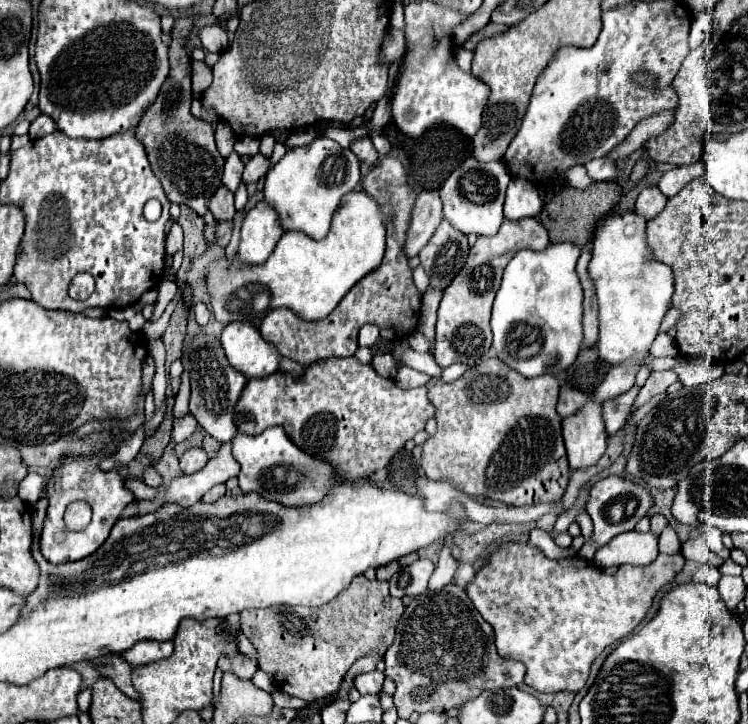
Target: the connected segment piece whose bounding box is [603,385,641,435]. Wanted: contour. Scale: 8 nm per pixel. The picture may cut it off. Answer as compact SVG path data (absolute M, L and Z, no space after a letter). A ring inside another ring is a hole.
M635 385L625 395L619 395L615 399L609 399L603 403L603 419L605 419L605 427L607 427L609 435L615 435L625 425L627 417L631 415L631 409L633 409L639 389L641 387Z

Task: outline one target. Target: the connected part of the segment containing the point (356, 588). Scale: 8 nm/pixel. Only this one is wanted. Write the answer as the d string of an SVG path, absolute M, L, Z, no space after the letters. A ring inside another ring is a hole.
M357 575L347 589L343 589L333 601L321 607L269 607L249 609L241 613L241 631L247 635L259 655L259 669L269 673L277 687L303 701L315 701L339 691L339 685L349 667L367 653L385 653L395 639L395 625L401 619L405 605L401 599L389 595L389 583L379 579L367 579Z

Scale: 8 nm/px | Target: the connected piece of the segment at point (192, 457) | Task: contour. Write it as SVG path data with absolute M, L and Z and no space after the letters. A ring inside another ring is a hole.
M203 447L187 449L181 455L181 469L183 469L183 473L195 473L195 471L203 469L205 465L207 465L207 453L203 451Z

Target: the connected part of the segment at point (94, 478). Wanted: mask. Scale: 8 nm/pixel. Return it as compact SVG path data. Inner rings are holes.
M103 451L93 453L93 455L65 455L61 459L61 465L53 469L51 479L47 481L45 497L49 501L49 507L47 507L47 517L45 517L45 525L41 531L41 553L45 555L45 559L49 559L55 565L67 563L67 561L79 561L91 555L93 551L97 551L109 537L109 531L119 519L121 511L135 499L133 491L125 487L125 481L129 477L129 467L121 465L111 471L101 471L99 463L103 457L105 457ZM73 501L87 501L93 509L93 519L83 531L69 531L69 537L65 543L55 543L53 533L57 529L65 529L63 513L67 505Z

